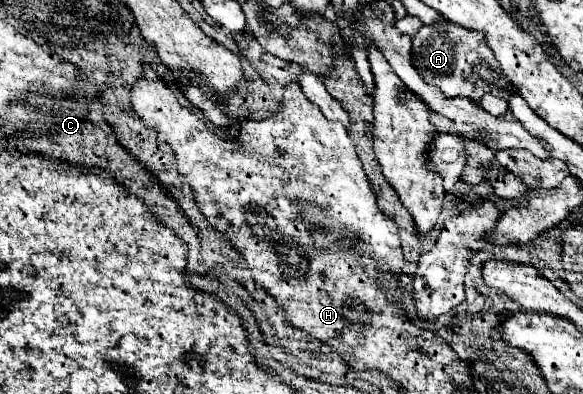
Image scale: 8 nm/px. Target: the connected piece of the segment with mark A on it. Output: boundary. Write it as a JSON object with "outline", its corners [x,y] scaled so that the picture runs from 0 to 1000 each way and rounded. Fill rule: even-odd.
{"outline":[[[768,51],[724,66],[717,76],[717,86],[707,96],[707,162],[724,188],[727,208],[755,223],[762,244],[796,244],[823,259],[830,239],[847,239],[871,254],[875,234],[882,228],[878,208],[861,188],[858,162],[851,162],[844,127],[837,112],[830,112],[830,91],[823,91],[823,81],[803,81],[803,71],[789,71]],[[820,157],[834,157],[837,173],[847,178],[851,193],[840,208],[813,178]]]}

